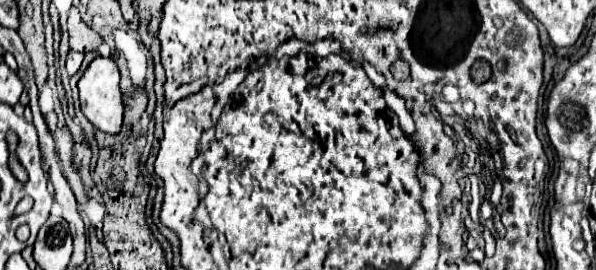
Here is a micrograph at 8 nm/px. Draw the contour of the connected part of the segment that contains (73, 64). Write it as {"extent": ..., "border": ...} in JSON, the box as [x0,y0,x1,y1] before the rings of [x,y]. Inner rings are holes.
{"extent":[67,51,83,75],"border":[[[69,51],[69,55],[67,55],[67,71],[69,71],[69,75],[75,75],[79,71],[81,63],[83,63],[83,53]]]}

